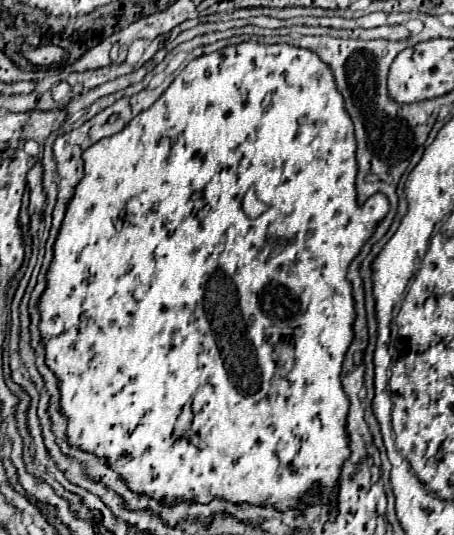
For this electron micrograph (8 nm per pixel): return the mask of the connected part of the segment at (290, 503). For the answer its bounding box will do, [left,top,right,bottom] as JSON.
[38,41,390,513]

